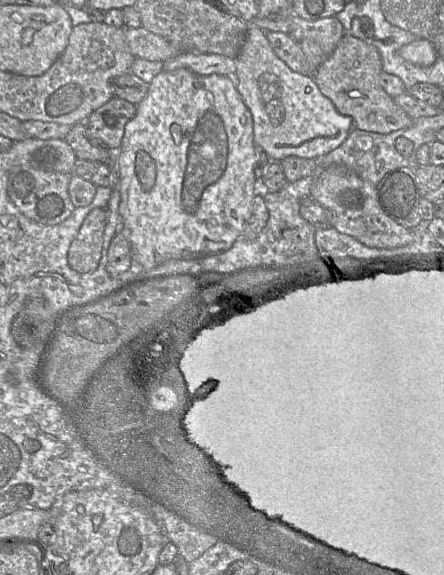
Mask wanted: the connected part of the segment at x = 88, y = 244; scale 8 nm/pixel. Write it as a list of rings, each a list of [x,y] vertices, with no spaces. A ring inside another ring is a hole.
[[[95,208],[87,215],[68,251],[71,268],[83,273],[96,268],[101,258],[107,218],[107,208]]]

